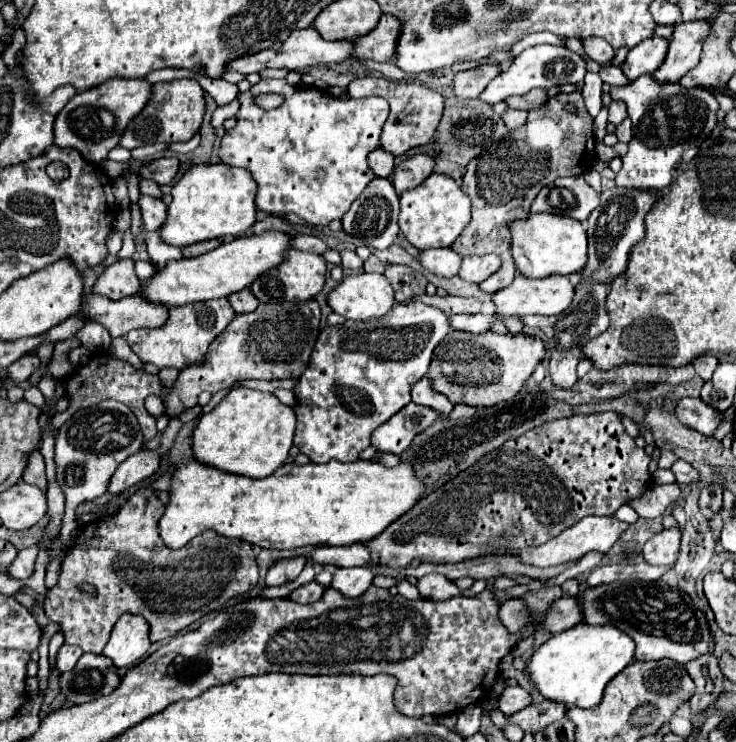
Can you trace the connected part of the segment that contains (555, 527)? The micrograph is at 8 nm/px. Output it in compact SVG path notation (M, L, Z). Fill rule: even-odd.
M616 412L588 416L576 414L552 420L536 430L530 430L528 434L522 434L520 438L504 442L504 446L486 454L460 476L430 492L408 514L404 514L404 518L392 522L384 534L372 538L366 548L378 554L380 566L406 568L414 558L430 564L456 564L460 560L484 556L486 552L506 554L516 546L540 546L584 516L610 516L626 500L638 498L648 488L652 478L648 464L650 456L644 448L634 444L634 438L626 434L622 418Z

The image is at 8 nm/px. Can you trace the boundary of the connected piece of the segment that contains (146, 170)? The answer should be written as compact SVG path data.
M158 158L144 164L144 168L140 170L142 178L154 180L160 186L170 184L176 174L178 174L178 158Z

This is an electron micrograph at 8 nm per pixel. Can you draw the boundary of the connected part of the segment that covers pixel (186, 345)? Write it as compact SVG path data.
M226 298L206 300L206 302L194 302L180 308L168 310L168 320L160 328L144 328L144 330L132 330L126 340L134 354L142 362L152 362L158 368L174 366L178 370L184 370L192 364L200 364L204 360L204 354L210 346L210 342L230 324L234 318L234 310Z

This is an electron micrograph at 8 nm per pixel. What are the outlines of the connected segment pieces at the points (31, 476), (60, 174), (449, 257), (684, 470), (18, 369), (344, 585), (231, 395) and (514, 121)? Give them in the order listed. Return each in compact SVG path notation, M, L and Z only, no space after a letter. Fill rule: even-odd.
M34 450L30 456L28 456L28 464L24 468L24 474L22 474L22 480L28 482L28 484L36 484L40 486L42 490L46 490L46 474L44 474L44 458L38 450Z
M50 162L50 164L46 166L46 172L48 172L48 176L50 176L52 180L56 180L56 182L68 178L68 168L66 168L66 164L62 164L62 162Z
M428 248L420 252L418 262L428 272L440 276L440 278L452 278L460 270L460 256L454 254L452 248Z
M676 460L670 470L674 472L678 484L690 484L690 482L698 480L698 472L688 462L684 462L684 460Z
M30 352L30 354L24 354L22 358L18 358L16 362L12 362L8 368L6 368L6 378L10 378L12 382L20 384L24 380L28 380L28 376L40 366L40 358Z
M364 566L338 568L332 576L332 588L340 590L348 598L358 598L372 584L372 578L374 574Z
M234 388L210 412L202 414L192 436L192 452L194 458L206 466L250 478L264 478L286 462L294 428L296 416L292 408L282 404L274 394Z
M508 110L508 112L502 116L502 120L506 122L508 128L518 128L518 120L526 120L526 116L528 116L528 112L522 112L522 110Z

